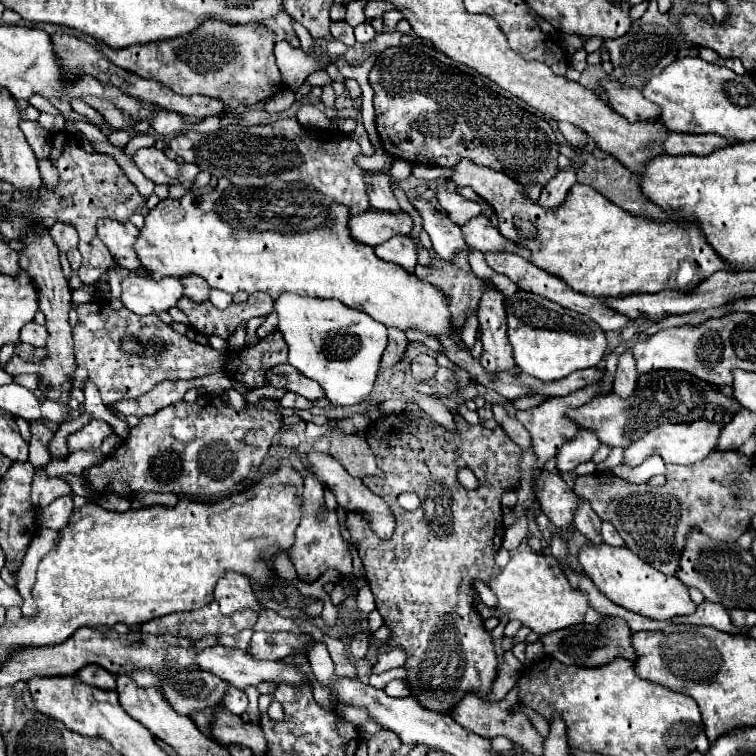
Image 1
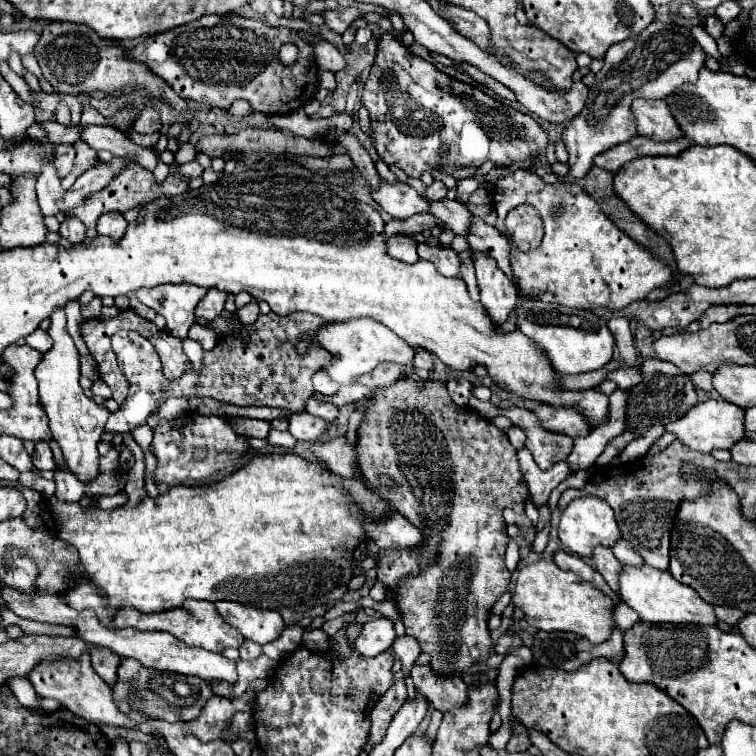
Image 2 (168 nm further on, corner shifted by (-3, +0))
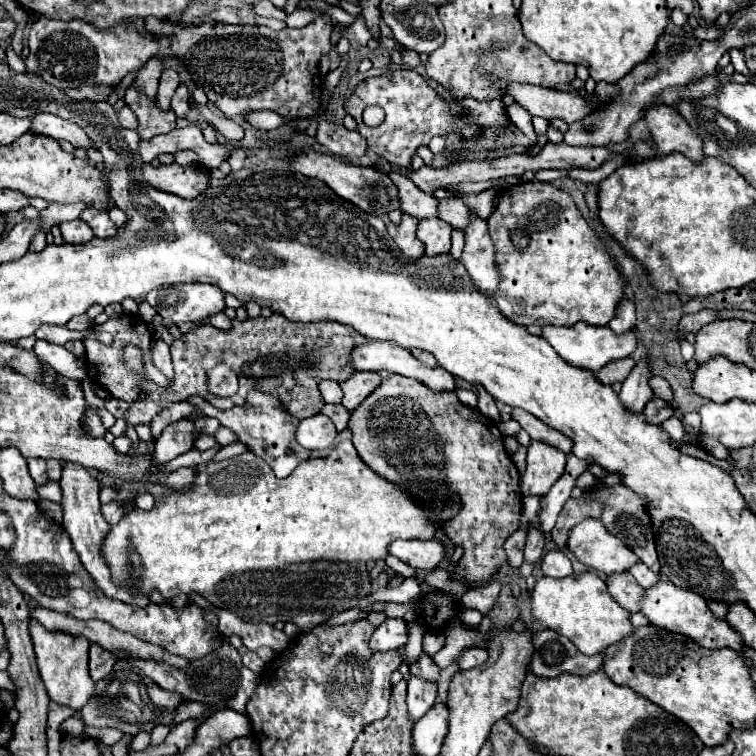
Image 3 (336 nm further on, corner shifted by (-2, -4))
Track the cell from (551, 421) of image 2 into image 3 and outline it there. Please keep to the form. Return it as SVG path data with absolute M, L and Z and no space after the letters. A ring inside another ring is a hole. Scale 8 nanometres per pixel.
M514 409L514 411L512 411L512 419L516 419L516 421L522 425L522 429L528 431L528 435L530 435L532 439L542 441L542 443L548 443L548 445L552 445L552 447L556 447L556 449L562 449L564 453L570 453L570 451L572 451L574 441L572 441L570 437L566 437L564 433L556 431L554 427L542 423L538 417L530 415L528 411Z

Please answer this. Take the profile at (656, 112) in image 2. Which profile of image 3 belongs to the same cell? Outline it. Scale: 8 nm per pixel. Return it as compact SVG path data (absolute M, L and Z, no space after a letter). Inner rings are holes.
M654 105L646 109L644 121L660 155L682 153L692 161L702 159L702 139L682 121L682 115L674 107Z

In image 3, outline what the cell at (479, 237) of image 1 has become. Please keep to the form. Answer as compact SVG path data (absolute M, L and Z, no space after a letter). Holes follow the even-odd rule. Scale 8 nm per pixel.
M392 171L390 179L398 185L400 189L400 201L402 201L402 211L416 217L416 219L430 219L438 217L438 199L434 195L428 195L420 191L408 177Z

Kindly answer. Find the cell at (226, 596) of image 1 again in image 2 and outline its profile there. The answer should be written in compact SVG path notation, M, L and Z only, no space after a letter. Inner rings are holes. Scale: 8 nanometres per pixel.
M219 601L219 603L215 603L215 607L217 607L217 613L229 625L239 629L245 639L249 639L253 643L259 643L259 645L275 641L281 635L281 631L285 629L285 621L283 621L283 617L277 611L261 611L261 609L253 609L253 607L241 605L241 603L233 603L233 601Z

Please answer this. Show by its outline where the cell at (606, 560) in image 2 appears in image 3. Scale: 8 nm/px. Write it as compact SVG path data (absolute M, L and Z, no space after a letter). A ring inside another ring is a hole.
M628 571L608 575L606 585L608 585L608 593L612 595L614 601L618 601L618 605L622 605L630 613L638 611L638 597L642 595L640 593L642 589Z

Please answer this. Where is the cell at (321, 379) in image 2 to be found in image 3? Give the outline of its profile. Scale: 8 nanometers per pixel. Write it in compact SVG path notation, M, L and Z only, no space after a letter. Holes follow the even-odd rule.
M322 381L320 393L322 393L324 403L340 403L342 401L342 389L336 381Z

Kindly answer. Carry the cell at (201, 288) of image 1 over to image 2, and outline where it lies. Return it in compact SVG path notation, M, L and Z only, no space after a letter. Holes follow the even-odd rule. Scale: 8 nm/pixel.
M209 289L207 295L203 297L203 301L199 303L199 307L195 309L195 315L197 315L197 317L203 317L203 319L207 319L207 321L213 321L213 319L223 311L225 299L227 299L225 293L221 293L221 291L217 291L217 289Z

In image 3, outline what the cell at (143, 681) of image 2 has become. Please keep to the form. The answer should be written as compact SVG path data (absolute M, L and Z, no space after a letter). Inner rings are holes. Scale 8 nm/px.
M118 659L112 673L96 683L94 699L90 699L86 703L86 709L82 709L80 713L84 723L90 727L114 727L124 733L136 735L158 725L176 725L176 709L182 703L186 703L186 699L180 693L162 689L144 671L128 665L128 661Z

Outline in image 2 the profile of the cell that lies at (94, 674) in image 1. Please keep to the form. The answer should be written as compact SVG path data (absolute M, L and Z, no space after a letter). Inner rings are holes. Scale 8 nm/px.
M93 649L91 651L91 661L93 661L93 669L95 673L107 683L107 685L113 685L115 679L117 679L117 667L119 667L119 661L121 657L111 653L109 649Z

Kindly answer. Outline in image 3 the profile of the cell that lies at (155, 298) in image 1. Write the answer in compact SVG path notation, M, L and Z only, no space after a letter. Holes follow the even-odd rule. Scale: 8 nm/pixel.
M176 285L176 305L156 305L154 309L158 315L178 325L184 321L206 319L218 311L224 311L226 305L224 305L224 293L214 285Z

